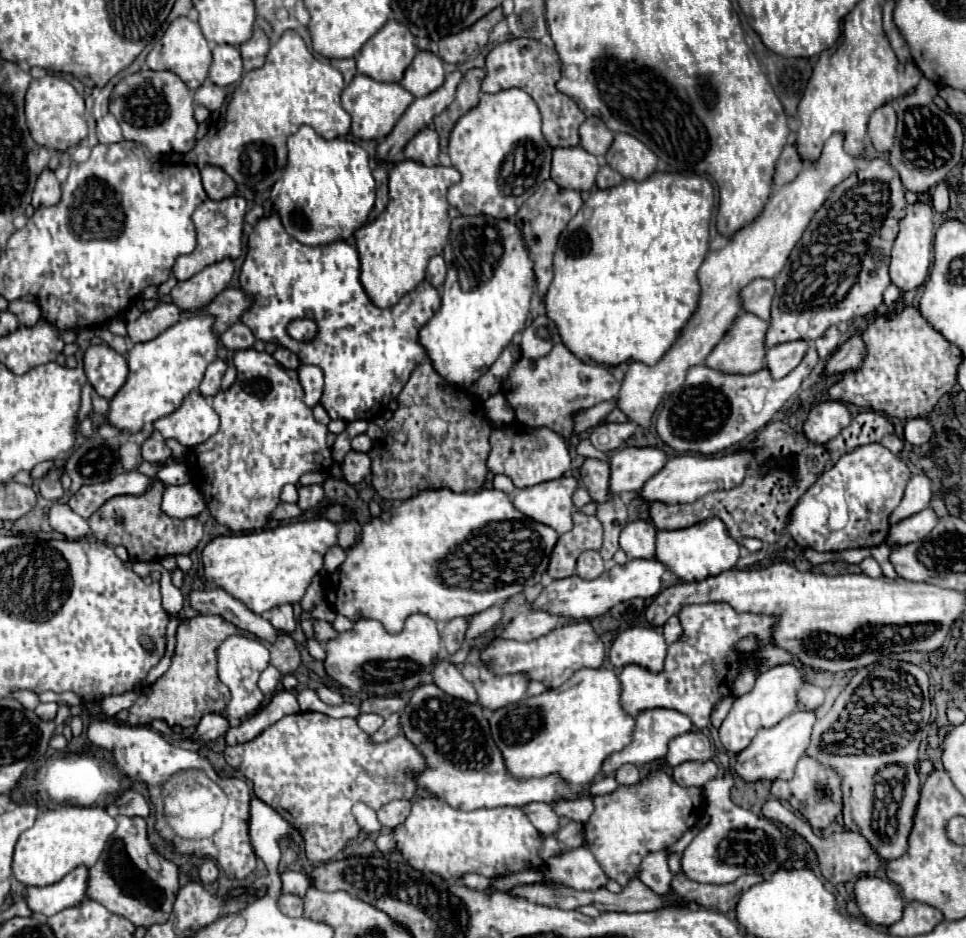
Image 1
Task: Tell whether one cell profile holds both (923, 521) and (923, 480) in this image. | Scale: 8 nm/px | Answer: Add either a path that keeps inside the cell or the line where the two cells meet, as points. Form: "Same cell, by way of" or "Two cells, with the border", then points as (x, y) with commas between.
Two cells, with the border (890, 525), (907, 520), (907, 517), (915, 516), (915, 513), (919, 513), (919, 511), (923, 511), (923, 509), (929, 506)

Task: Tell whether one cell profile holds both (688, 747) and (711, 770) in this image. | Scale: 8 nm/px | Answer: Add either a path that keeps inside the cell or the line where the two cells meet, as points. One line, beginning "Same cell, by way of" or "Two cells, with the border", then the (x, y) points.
Two cells, with the border (670, 769), (676, 767), (677, 765), (680, 765), (681, 763), (686, 763), (687, 761), (705, 762), (715, 760)

